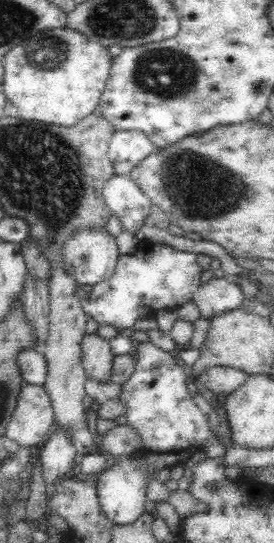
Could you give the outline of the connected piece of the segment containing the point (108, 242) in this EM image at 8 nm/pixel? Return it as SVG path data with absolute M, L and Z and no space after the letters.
M84 229L64 243L64 263L79 285L94 285L108 279L115 270L118 247L115 239L102 229Z

